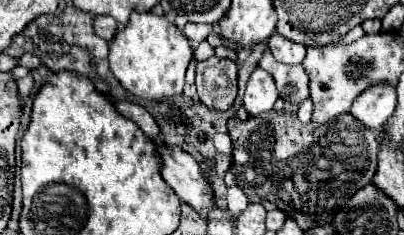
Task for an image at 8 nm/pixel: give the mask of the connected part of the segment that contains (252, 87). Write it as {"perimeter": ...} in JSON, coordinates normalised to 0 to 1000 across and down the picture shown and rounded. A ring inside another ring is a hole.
{"perimeter":[[[636,285],[621,315],[606,383],[606,464],[616,494],[641,494],[676,460],[686,426],[686,379],[676,328],[656,298]]]}

